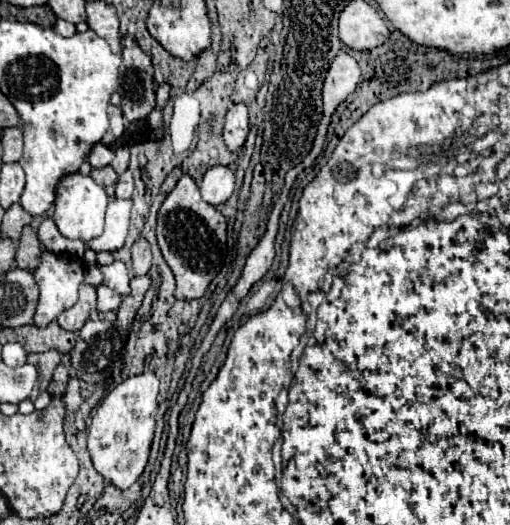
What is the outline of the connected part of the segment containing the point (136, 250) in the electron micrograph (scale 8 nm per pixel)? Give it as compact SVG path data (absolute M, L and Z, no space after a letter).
M139 238L133 244L133 274L145 276L151 268L151 248L145 238Z

